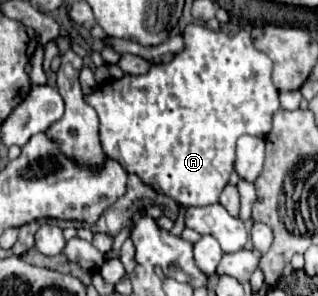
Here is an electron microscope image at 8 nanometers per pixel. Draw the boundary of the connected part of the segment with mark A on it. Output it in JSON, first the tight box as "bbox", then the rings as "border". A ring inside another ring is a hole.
{"bbox":[86,24,280,206],"border":[[[190,24],[184,30],[186,48],[168,64],[156,64],[148,74],[124,74],[120,80],[100,84],[86,102],[100,118],[100,142],[108,158],[114,158],[126,172],[136,172],[144,184],[174,198],[182,206],[208,206],[218,202],[234,168],[236,140],[242,134],[266,136],[272,128],[272,114],[280,108],[278,90],[272,84],[272,60],[256,50],[248,32],[228,36],[206,26]]]}

